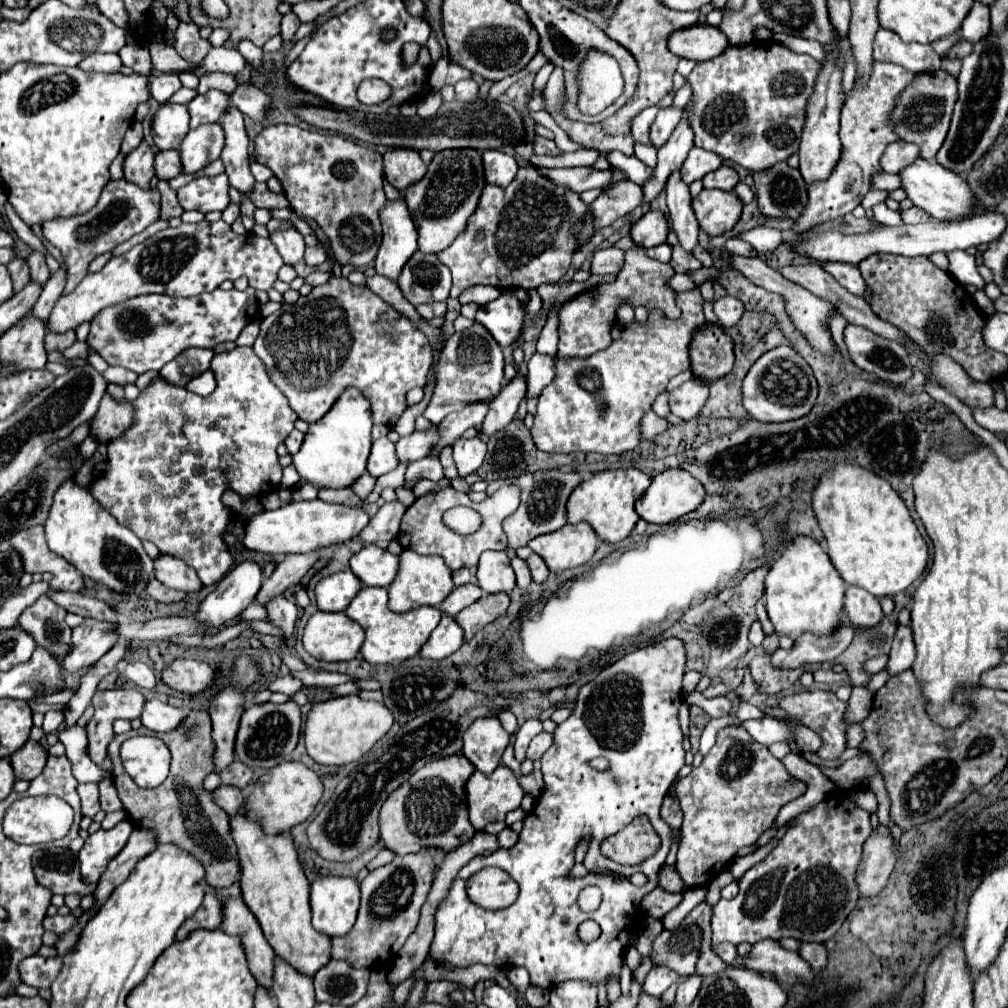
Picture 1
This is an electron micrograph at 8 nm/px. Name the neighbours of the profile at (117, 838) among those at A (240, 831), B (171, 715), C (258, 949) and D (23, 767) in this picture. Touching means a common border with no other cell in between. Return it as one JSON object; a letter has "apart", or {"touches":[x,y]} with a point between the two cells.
{"A":"apart","B":"apart","C":"apart","D":"apart"}

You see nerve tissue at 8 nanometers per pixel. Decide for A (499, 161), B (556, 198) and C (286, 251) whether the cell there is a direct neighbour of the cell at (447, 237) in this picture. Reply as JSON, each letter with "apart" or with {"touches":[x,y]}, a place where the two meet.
{"A":{"touches":[482,168]},"B":{"touches":[467,221]},"C":"apart"}

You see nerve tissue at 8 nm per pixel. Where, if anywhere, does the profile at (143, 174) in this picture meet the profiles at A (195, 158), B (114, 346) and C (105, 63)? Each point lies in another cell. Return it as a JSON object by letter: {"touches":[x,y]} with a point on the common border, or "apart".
{"A":"apart","B":"apart","C":"apart"}

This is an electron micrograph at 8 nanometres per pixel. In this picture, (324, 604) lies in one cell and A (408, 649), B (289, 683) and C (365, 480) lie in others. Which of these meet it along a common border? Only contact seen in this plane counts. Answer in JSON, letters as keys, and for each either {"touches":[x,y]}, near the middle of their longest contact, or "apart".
{"A":{"touches":[352,599]},"B":"apart","C":"apart"}

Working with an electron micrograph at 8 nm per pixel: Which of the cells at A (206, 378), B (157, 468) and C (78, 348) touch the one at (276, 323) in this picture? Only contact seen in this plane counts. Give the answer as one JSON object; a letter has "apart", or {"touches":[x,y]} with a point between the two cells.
{"A":"apart","B":{"touches":[273,382]},"C":"apart"}

